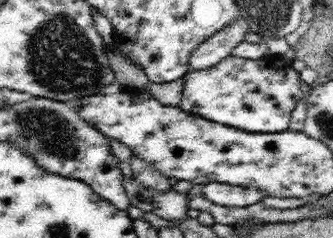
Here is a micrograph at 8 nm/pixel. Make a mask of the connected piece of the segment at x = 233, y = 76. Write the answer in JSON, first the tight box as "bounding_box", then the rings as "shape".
{"bounding_box":[180,53,305,134],"shape":[[[267,53],[256,60],[229,56],[213,67],[195,70],[185,75],[185,96],[180,107],[185,111],[200,115],[209,121],[235,129],[243,129],[251,134],[277,134],[287,131],[291,112],[305,96],[299,85],[299,72],[292,66],[291,59]]]}

